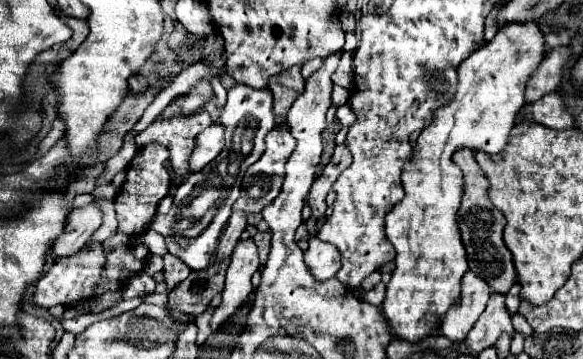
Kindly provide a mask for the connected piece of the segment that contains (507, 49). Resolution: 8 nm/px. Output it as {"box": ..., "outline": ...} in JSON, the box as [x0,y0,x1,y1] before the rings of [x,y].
{"box":[383,22,543,342],"outline":[[[533,22],[503,26],[489,44],[461,62],[453,100],[441,106],[433,122],[419,134],[401,174],[405,198],[385,216],[385,234],[397,250],[397,268],[387,284],[383,314],[399,338],[417,342],[433,334],[441,316],[457,302],[461,278],[469,270],[457,226],[463,172],[451,162],[453,152],[469,148],[499,154],[505,148],[515,114],[525,104],[525,84],[543,56],[543,34]]]}

